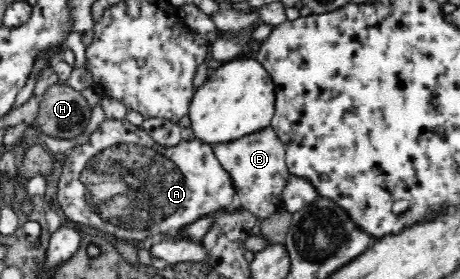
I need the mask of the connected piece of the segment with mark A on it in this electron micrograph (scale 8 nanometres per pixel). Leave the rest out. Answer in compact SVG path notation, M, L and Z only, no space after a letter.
M125 118L122 120L105 119L89 136L87 143L77 145L68 151L68 156L64 160L63 165L58 165L58 169L61 171L61 177L58 182L58 199L60 208L66 214L66 218L71 223L75 222L76 224L82 224L82 226L88 226L88 228L102 230L102 234L112 234L117 240L126 240L128 238L130 240L144 240L148 236L159 239L161 236L178 231L206 216L214 216L219 211L234 207L238 203L237 188L235 187L233 178L222 166L222 163L219 162L213 145L208 145L200 139L195 138L189 141L182 140L175 147L163 147L154 140L153 136L150 136L149 132L146 132L143 126L135 126Z

